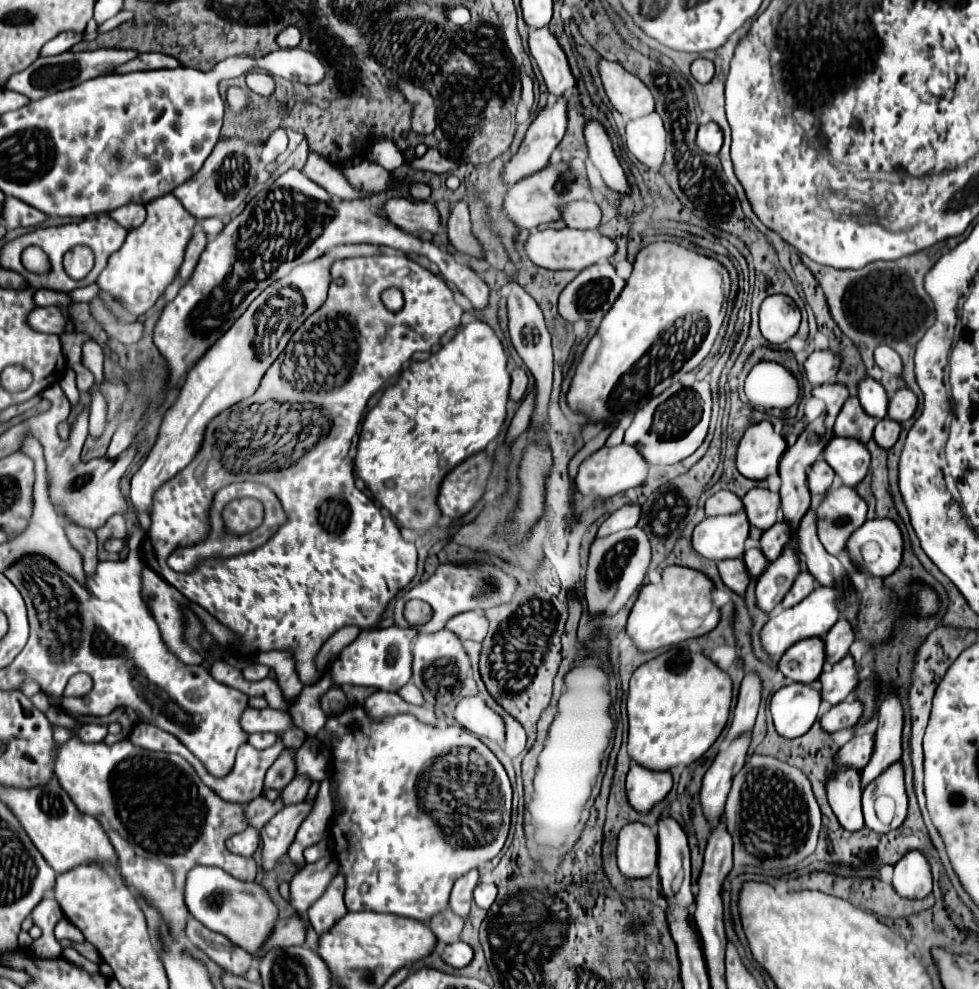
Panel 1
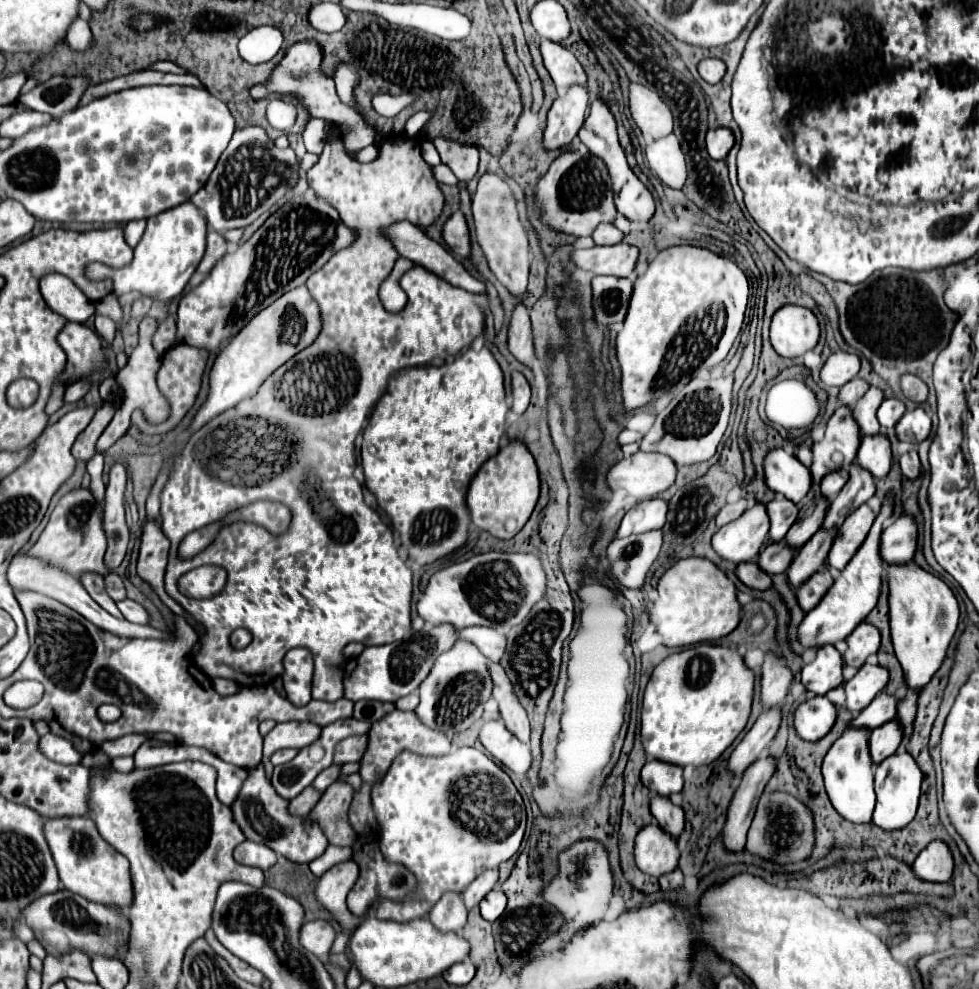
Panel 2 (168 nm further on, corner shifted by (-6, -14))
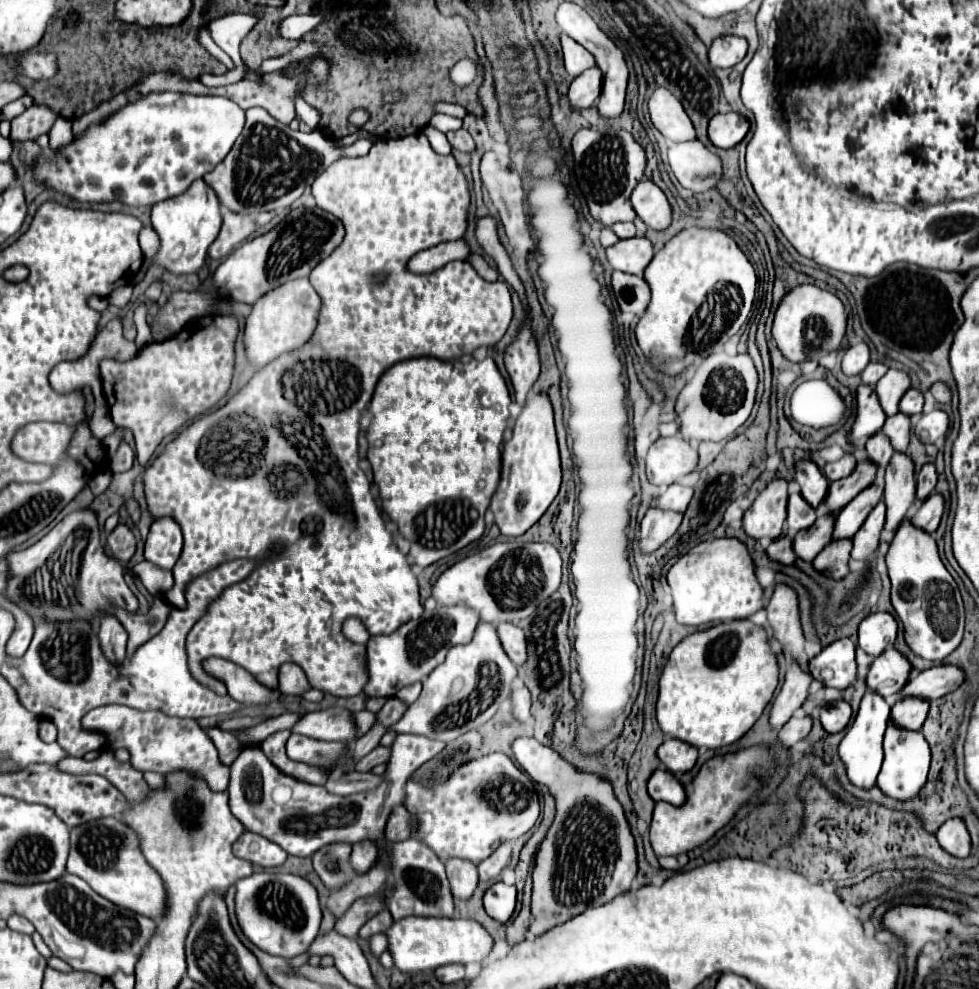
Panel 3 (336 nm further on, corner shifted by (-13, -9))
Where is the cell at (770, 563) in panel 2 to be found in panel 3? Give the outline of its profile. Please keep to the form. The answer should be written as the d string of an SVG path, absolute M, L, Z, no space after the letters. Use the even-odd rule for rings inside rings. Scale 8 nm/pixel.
M818 510L818 520L814 522L814 526L800 530L798 534L792 536L792 546L794 546L794 554L798 554L800 560L804 562L812 562L814 556L830 544L830 536L832 536L832 526L834 526L834 518L832 514Z

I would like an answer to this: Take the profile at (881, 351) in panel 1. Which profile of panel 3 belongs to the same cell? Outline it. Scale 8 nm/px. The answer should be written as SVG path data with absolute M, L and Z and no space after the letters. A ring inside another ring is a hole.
M936 382L936 384L932 384L930 386L930 394L938 400L938 402L942 402L942 404L946 404L946 402L950 402L950 388L946 386L946 384L942 384L942 382Z

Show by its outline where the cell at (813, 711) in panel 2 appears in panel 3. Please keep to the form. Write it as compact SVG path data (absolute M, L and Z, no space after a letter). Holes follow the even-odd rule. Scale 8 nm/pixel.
M836 700L830 706L820 708L820 722L826 732L840 732L852 716L852 708L844 700Z

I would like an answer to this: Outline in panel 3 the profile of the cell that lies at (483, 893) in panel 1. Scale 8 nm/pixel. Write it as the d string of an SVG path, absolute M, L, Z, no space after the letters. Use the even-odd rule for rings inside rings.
M496 882L484 894L484 908L488 916L498 922L508 922L516 906L516 886L508 886L504 882Z

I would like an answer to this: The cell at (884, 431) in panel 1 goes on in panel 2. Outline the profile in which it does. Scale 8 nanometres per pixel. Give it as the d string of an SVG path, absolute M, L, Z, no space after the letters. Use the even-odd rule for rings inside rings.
M913 451L913 453L905 453L901 455L899 459L899 465L901 465L901 471L907 479L917 479L919 473L921 473L921 463L919 463L919 455Z

